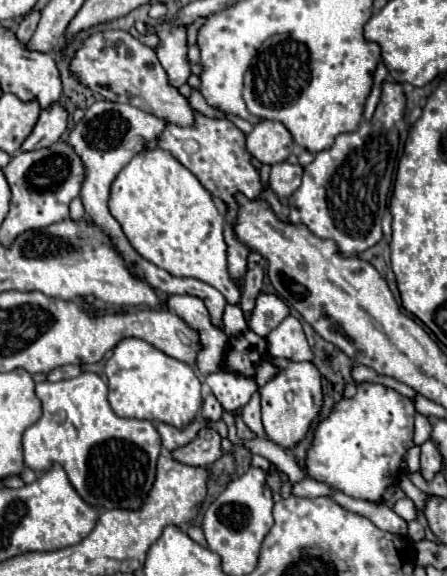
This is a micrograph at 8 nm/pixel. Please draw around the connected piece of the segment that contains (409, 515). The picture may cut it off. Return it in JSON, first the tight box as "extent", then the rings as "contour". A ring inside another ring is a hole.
{"extent":[394,497,416,521],"contour":[[[404,497],[404,499],[400,499],[400,501],[396,501],[396,505],[394,505],[394,511],[404,519],[404,521],[412,521],[412,519],[416,519],[416,511],[414,511],[414,503],[408,499],[408,497]]]}

